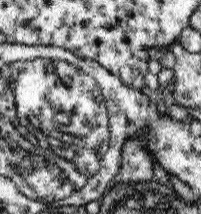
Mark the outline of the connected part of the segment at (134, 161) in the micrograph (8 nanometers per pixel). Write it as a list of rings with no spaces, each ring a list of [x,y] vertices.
[[[128,140],[123,146],[121,168],[109,183],[109,188],[115,187],[120,183],[149,181],[152,177],[152,158],[149,157],[148,149],[144,149],[142,141]]]

